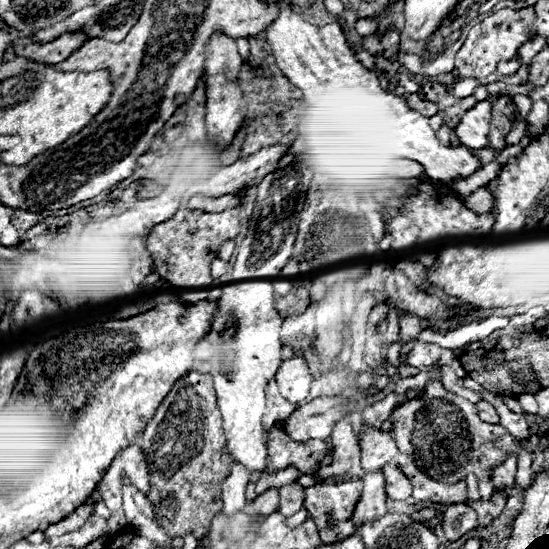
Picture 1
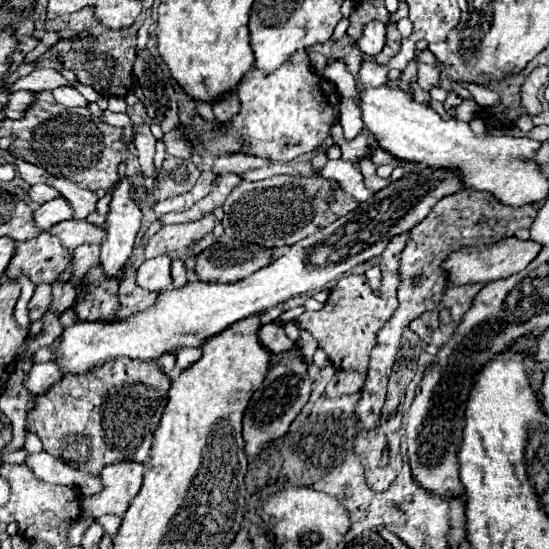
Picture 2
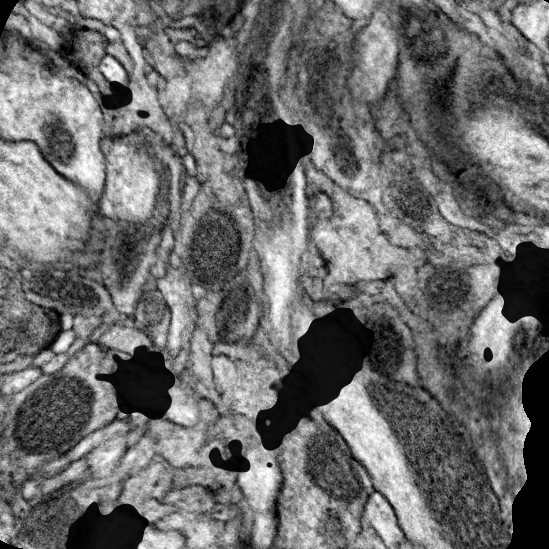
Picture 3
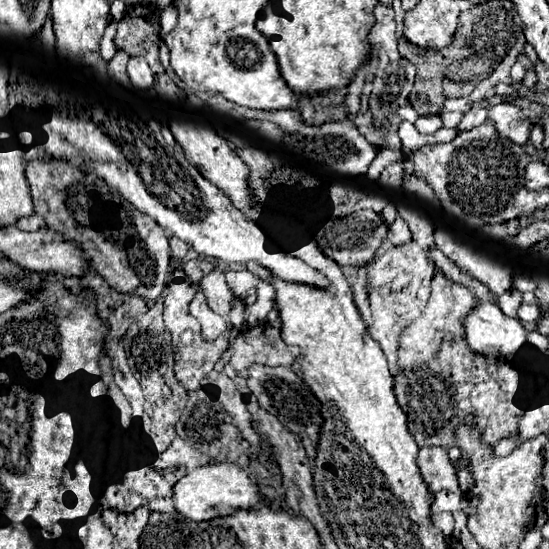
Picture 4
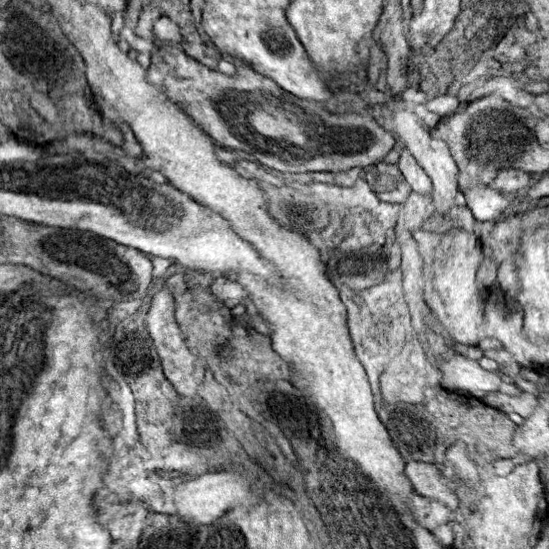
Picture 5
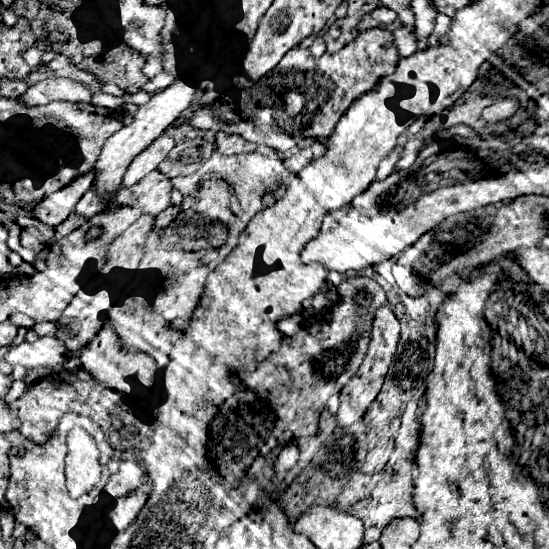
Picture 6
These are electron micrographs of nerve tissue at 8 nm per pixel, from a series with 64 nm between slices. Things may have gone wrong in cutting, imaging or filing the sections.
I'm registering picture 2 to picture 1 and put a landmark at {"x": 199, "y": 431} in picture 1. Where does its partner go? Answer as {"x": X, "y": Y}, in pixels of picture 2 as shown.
{"x": 122, "y": 390}

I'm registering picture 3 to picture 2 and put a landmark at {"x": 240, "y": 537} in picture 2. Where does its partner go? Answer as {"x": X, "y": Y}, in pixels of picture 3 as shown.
{"x": 483, "y": 445}

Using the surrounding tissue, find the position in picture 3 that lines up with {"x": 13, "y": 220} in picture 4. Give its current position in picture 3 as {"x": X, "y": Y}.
{"x": 370, "y": 0}

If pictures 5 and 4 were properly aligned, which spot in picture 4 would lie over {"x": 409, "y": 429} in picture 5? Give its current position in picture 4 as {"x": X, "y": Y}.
{"x": 427, "y": 409}

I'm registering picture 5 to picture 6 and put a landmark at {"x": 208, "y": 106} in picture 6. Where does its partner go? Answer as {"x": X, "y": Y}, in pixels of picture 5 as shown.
{"x": 370, "y": 132}

